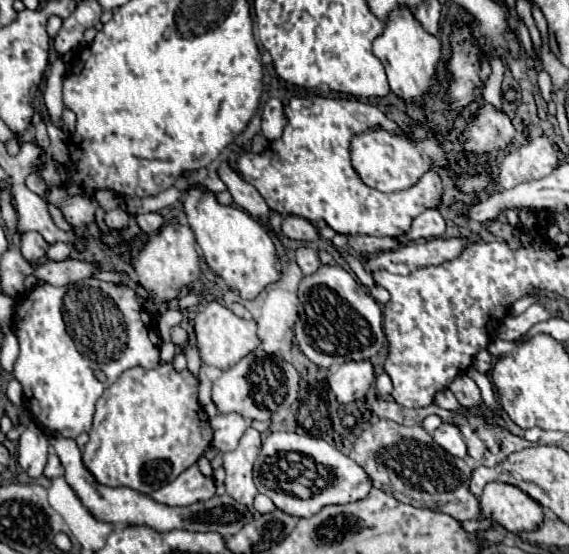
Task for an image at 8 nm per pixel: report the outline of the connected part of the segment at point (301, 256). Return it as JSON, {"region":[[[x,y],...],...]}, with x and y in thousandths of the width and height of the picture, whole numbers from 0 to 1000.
{"region":[[[531,446],[531,449],[520,453],[520,475],[524,475],[524,482],[531,486],[534,496],[552,496],[559,489],[559,482],[562,482],[555,453],[541,449],[541,446]]]}

